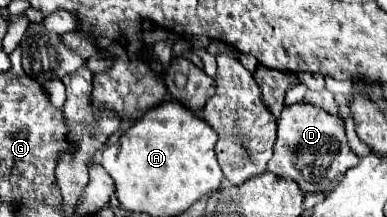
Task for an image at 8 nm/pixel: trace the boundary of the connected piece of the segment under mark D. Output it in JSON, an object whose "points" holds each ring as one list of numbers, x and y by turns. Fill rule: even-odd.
{"points":[[308,103,286,107,278,119,278,139,274,145,274,155,268,163,268,171,278,177,294,179,306,193,320,191,326,187,326,159,332,159,328,167,330,177,342,175,350,167,354,167,354,163,358,163,356,153,348,145,344,121]]}

